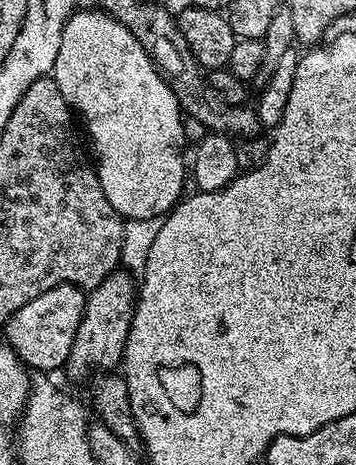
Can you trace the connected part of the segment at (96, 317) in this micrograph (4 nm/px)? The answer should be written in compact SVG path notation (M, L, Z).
M117 268L109 276L105 276L105 280L101 280L97 288L89 291L81 328L77 328L73 348L67 357L66 373L71 373L75 378L83 378L86 374L114 371L122 363L136 301L136 279L123 268Z

